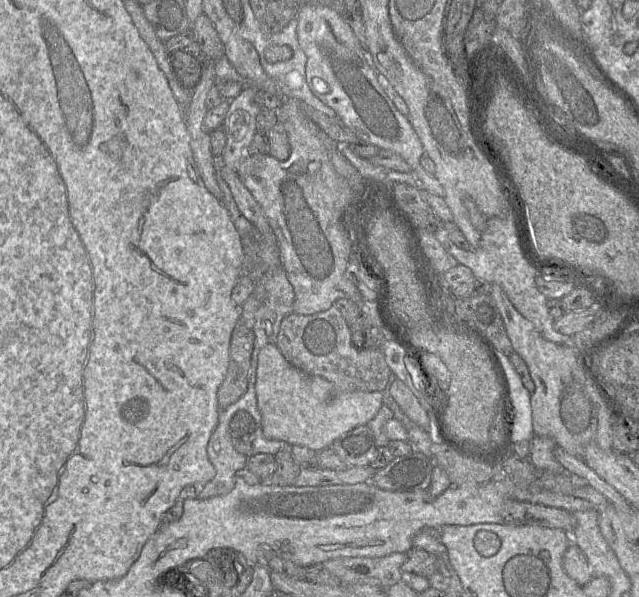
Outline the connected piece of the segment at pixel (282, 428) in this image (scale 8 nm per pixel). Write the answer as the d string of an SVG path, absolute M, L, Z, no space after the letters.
M275 344L264 346L258 356L256 395L261 424L267 439L284 441L290 445L303 445L314 451L330 447L335 439L353 428L367 424L383 405L382 391L338 391L332 382L322 376L308 374L293 366Z

